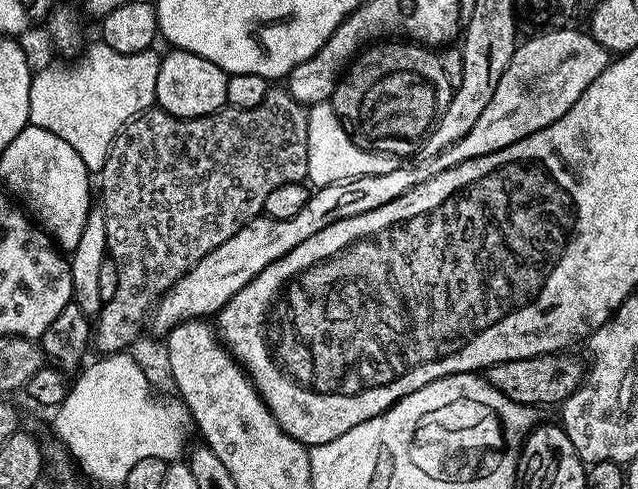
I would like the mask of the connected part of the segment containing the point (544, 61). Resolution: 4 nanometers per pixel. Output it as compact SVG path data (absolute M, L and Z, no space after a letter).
M554 27L538 32L530 41L522 40L507 63L507 71L503 71L503 79L499 79L499 87L495 87L495 95L491 95L491 103L487 103L483 115L479 115L479 120L471 126L467 135L463 135L463 139L439 155L418 160L414 169L398 167L383 175L363 175L350 181L322 185L310 196L303 211L291 219L271 219L264 215L253 217L242 229L235 231L227 243L215 247L215 251L199 259L197 266L187 270L161 296L152 310L151 325L153 321L154 327L165 335L181 321L212 318L234 295L243 291L243 287L247 287L247 283L251 283L251 279L255 279L263 267L275 263L275 259L283 259L287 251L299 247L303 239L311 239L315 231L323 231L323 227L339 219L351 219L351 215L375 211L375 207L391 203L391 199L403 195L411 187L467 159L511 147L511 143L530 137L535 131L555 123L555 119L567 115L575 99L579 99L579 95L583 95L583 91L587 91L587 87L591 87L599 75L603 75L610 60L611 54L582 30L580 33L577 29Z

